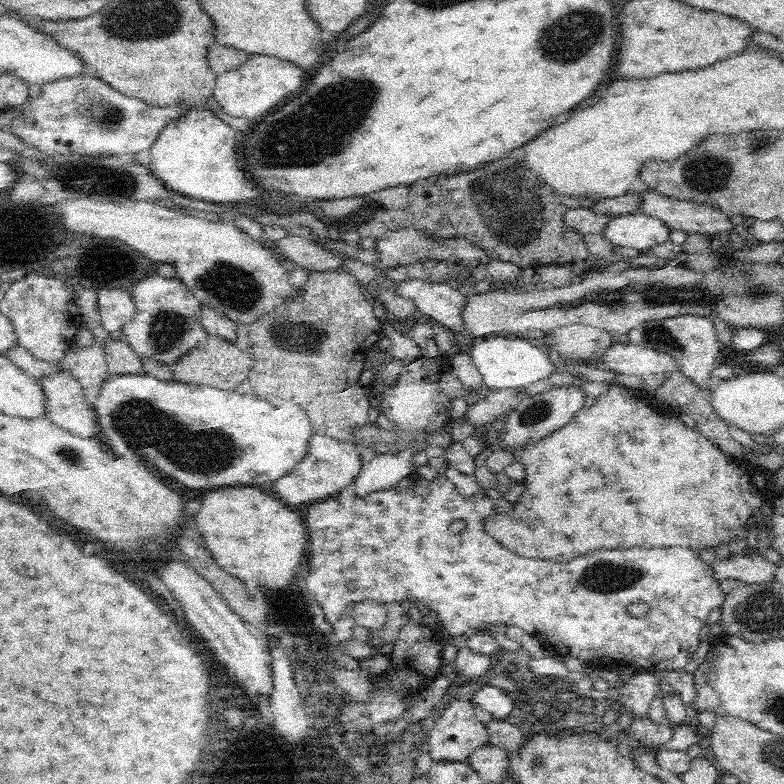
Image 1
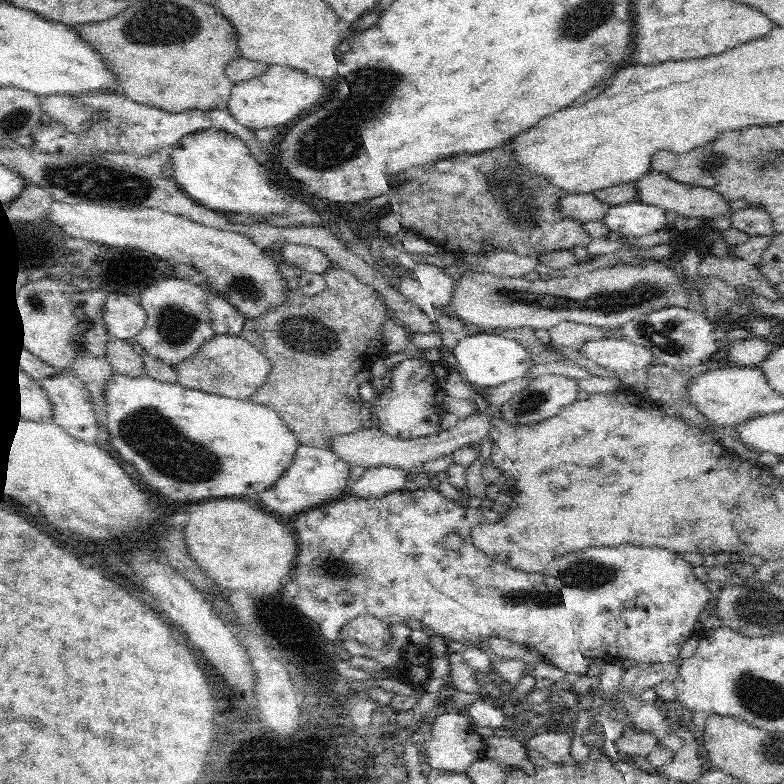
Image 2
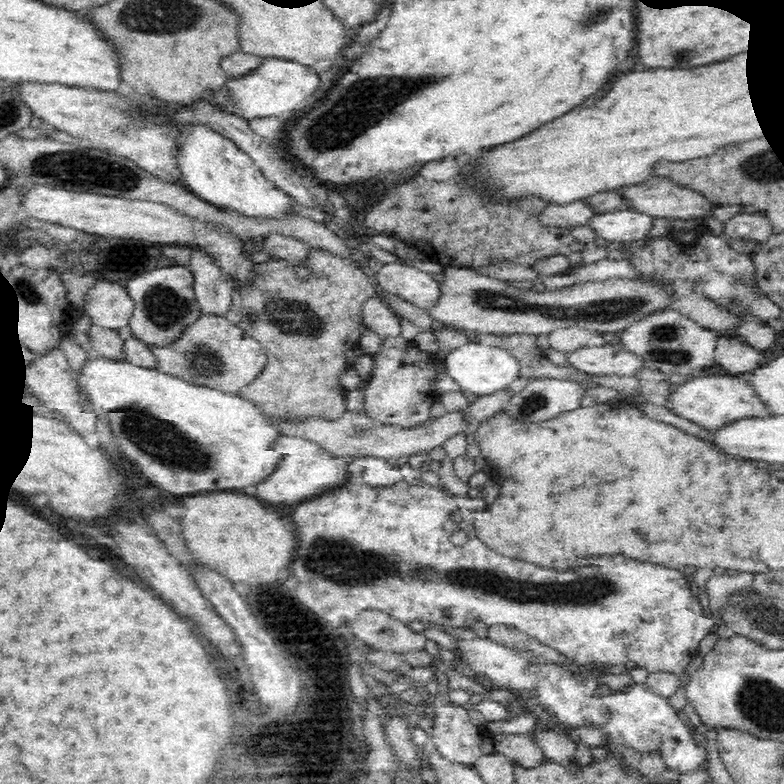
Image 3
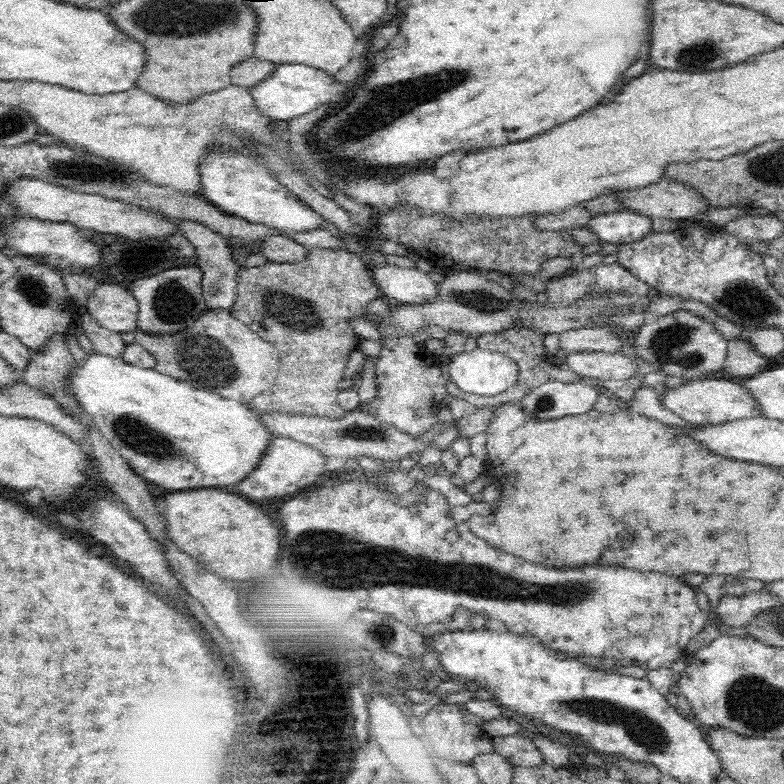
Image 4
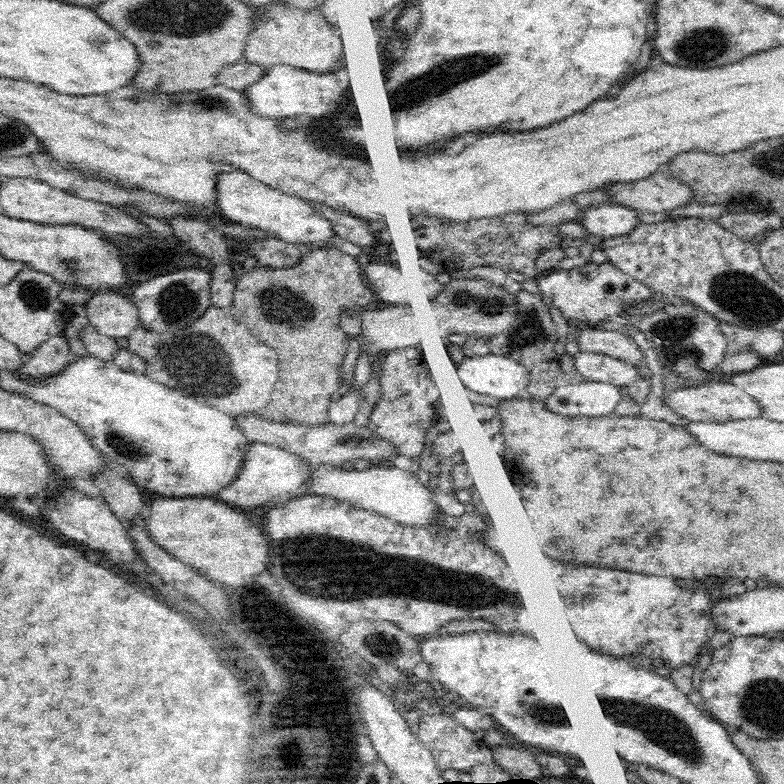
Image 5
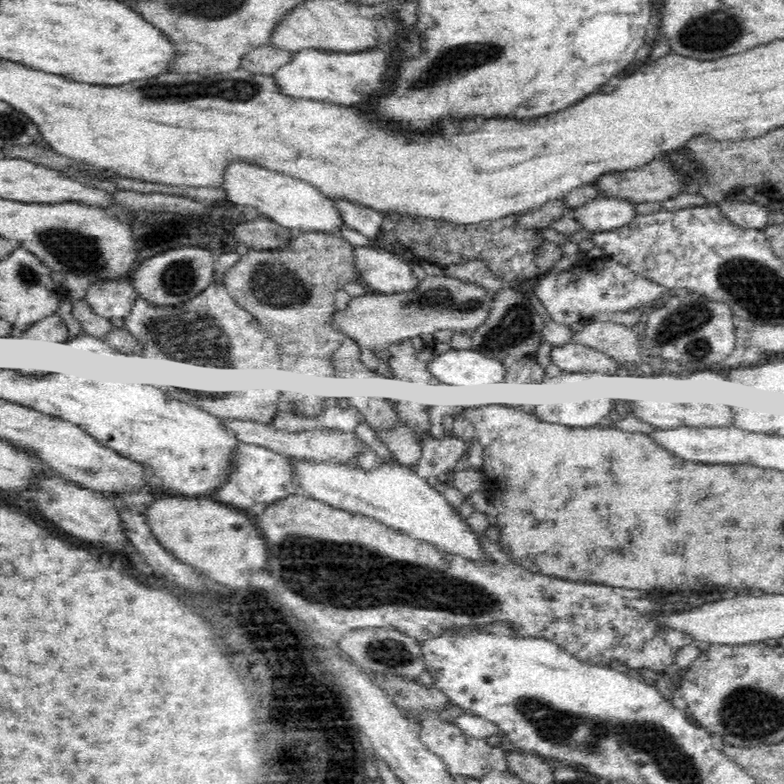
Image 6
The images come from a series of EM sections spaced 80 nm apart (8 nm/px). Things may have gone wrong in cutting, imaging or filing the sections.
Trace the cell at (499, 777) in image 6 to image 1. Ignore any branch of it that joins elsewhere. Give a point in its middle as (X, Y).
(492, 763)

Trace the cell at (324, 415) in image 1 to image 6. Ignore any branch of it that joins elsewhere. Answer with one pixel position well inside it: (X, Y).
(291, 293)

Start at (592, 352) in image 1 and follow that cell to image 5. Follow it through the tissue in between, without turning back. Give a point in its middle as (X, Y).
(620, 345)

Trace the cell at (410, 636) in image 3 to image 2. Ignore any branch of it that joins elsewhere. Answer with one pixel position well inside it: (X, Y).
(366, 629)

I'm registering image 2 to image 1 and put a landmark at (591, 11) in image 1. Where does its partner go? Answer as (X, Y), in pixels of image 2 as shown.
(597, 0)

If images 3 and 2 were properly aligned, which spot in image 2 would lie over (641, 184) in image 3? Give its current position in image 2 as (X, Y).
(645, 177)

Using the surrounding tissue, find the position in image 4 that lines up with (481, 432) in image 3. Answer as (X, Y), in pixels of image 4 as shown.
(488, 434)

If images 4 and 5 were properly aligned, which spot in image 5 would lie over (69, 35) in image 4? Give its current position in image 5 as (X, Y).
(51, 34)

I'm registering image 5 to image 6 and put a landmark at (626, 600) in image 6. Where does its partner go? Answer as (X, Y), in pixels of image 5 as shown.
(647, 589)

